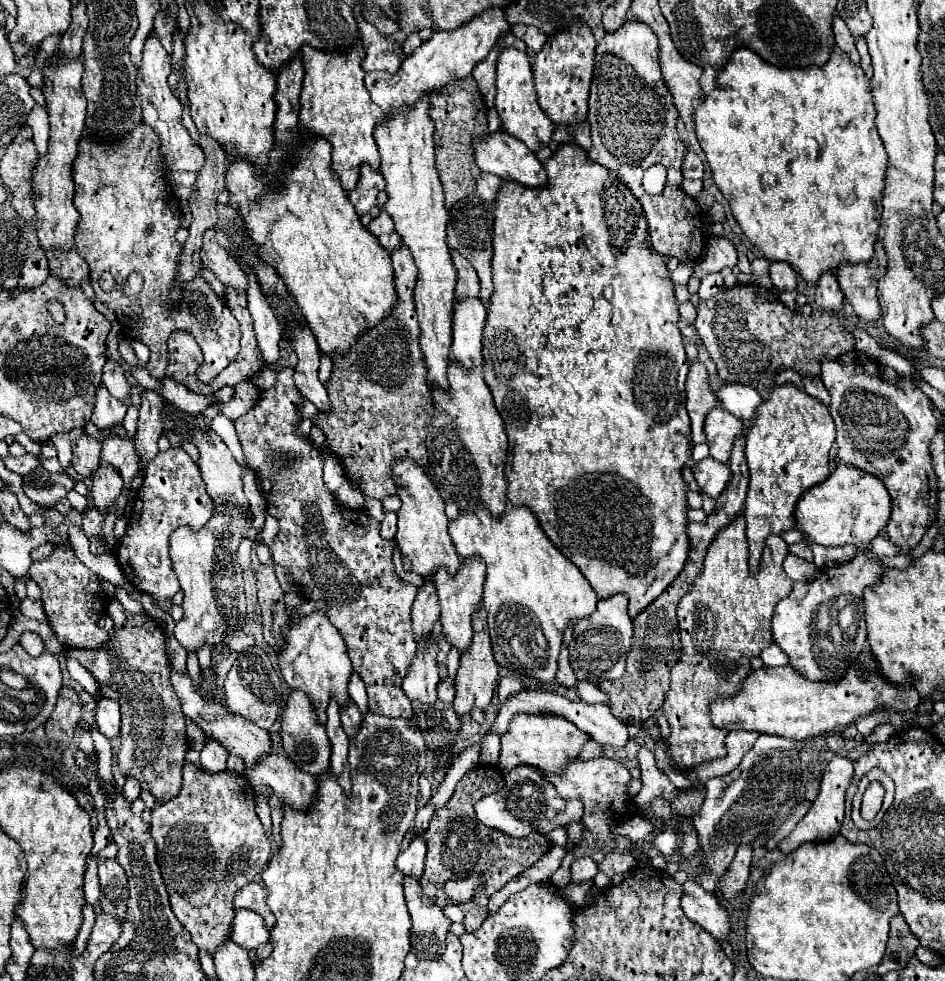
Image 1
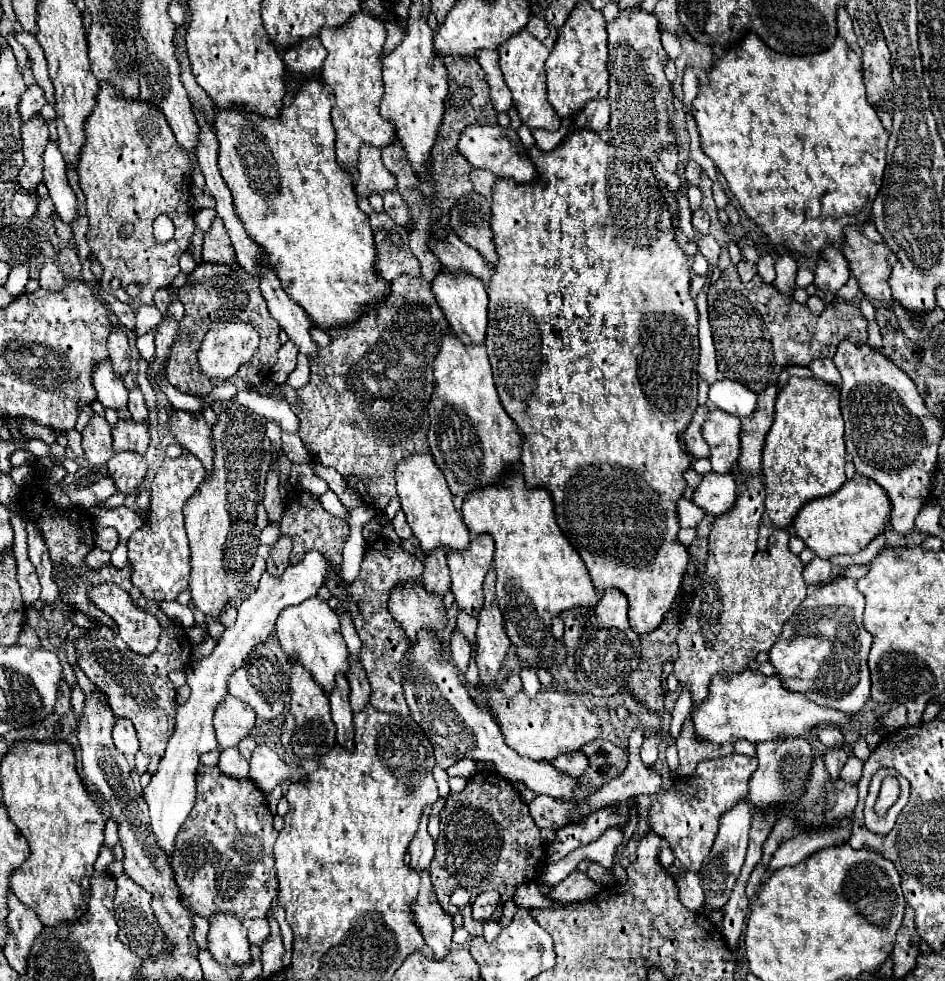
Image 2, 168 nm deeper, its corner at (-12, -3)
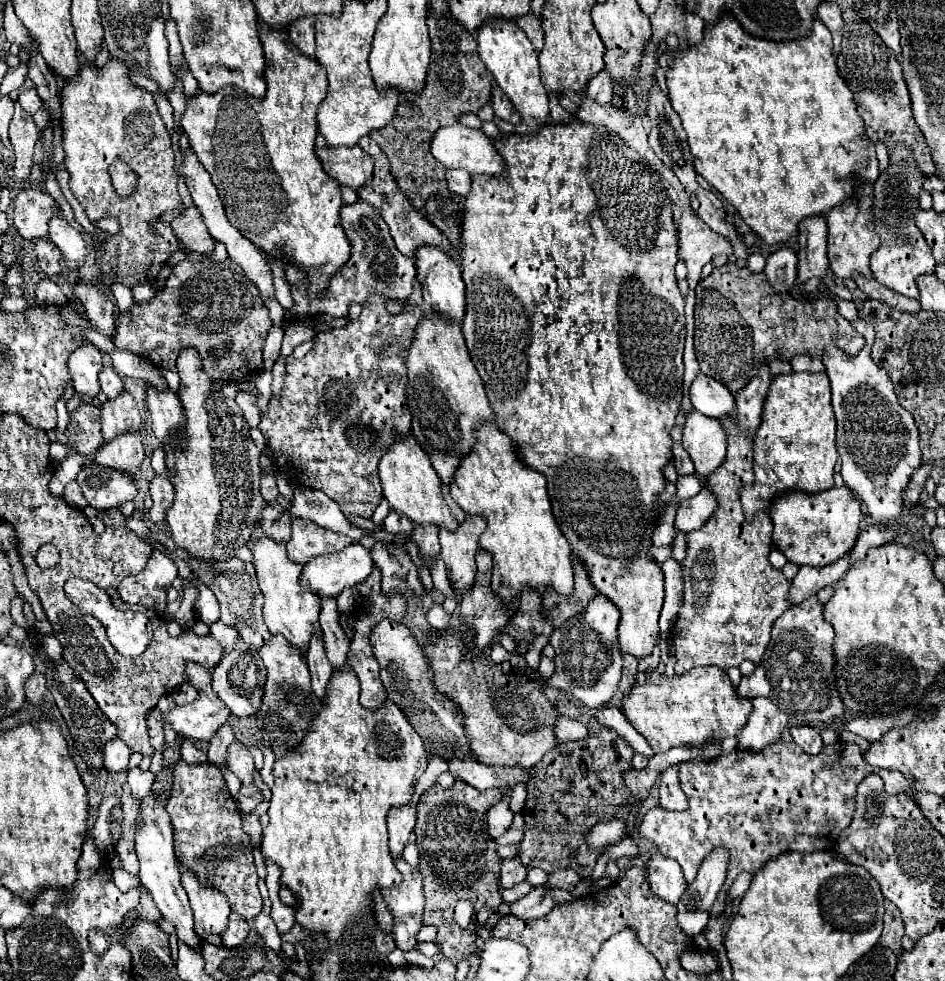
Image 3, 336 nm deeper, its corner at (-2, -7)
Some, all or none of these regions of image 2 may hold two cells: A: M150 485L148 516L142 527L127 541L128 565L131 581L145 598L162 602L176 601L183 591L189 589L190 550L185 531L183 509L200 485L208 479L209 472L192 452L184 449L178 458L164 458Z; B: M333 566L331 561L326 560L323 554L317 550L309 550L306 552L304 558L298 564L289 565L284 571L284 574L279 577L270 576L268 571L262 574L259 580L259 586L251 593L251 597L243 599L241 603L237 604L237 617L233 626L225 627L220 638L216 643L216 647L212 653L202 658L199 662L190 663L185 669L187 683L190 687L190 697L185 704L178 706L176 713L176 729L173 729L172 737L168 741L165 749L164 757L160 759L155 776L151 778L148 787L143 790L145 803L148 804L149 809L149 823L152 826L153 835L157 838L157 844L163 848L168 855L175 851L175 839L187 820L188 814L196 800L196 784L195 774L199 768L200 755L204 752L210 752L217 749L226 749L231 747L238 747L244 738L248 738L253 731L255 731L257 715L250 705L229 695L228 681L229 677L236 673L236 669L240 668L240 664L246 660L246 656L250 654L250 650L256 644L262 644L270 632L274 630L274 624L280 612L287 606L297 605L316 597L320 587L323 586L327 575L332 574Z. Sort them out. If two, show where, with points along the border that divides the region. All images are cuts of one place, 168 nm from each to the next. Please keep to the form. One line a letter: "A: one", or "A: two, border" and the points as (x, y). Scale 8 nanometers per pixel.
A: one
B: two, border (229, 695), (216, 706), (212, 716), (215, 740), (219, 748)

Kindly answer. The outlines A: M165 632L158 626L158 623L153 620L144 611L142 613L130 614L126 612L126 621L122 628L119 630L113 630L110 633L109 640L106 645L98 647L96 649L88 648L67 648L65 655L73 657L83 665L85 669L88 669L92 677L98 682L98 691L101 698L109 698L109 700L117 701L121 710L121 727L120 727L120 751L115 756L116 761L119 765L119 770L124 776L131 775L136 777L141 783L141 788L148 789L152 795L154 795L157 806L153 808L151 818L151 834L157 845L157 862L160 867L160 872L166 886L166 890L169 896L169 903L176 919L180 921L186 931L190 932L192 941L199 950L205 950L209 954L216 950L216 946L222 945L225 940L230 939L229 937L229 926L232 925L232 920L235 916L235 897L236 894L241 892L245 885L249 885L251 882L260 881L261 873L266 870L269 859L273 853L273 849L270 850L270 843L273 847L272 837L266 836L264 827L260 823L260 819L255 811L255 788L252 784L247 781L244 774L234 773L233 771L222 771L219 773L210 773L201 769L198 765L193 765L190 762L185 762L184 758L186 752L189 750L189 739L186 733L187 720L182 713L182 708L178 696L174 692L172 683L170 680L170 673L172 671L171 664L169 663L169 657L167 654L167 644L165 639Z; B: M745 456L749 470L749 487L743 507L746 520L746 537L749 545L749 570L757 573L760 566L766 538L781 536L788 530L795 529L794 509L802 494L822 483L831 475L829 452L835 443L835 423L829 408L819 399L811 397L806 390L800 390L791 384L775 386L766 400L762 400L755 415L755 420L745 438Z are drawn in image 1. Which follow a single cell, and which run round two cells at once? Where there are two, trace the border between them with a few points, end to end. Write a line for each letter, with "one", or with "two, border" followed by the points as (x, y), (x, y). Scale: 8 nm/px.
A: two, border (185, 762), (181, 769), (179, 790), (169, 800), (158, 803)
B: one

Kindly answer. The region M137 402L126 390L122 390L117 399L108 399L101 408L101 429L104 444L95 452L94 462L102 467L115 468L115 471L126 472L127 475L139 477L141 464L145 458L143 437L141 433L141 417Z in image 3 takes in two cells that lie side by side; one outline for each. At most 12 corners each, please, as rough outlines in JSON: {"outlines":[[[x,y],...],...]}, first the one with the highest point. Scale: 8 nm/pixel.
{"outlines":[[[126,390],[101,408],[103,439],[141,429],[137,402]],[[141,429],[115,436],[95,452],[102,467],[139,477]]]}

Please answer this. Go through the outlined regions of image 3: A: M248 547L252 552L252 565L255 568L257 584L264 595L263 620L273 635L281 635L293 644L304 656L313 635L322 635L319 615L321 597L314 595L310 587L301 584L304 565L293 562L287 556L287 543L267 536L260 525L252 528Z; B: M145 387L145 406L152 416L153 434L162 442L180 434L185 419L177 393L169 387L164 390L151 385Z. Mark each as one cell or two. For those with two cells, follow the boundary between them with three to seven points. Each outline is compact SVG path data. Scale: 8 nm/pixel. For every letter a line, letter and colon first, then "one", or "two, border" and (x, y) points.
A: one
B: one

